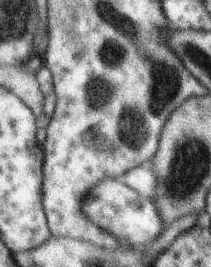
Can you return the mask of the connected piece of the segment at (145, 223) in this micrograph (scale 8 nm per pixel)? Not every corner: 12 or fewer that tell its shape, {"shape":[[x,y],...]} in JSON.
{"shape":[[125,179],[94,184],[87,217],[142,248],[167,227],[158,207]]}

